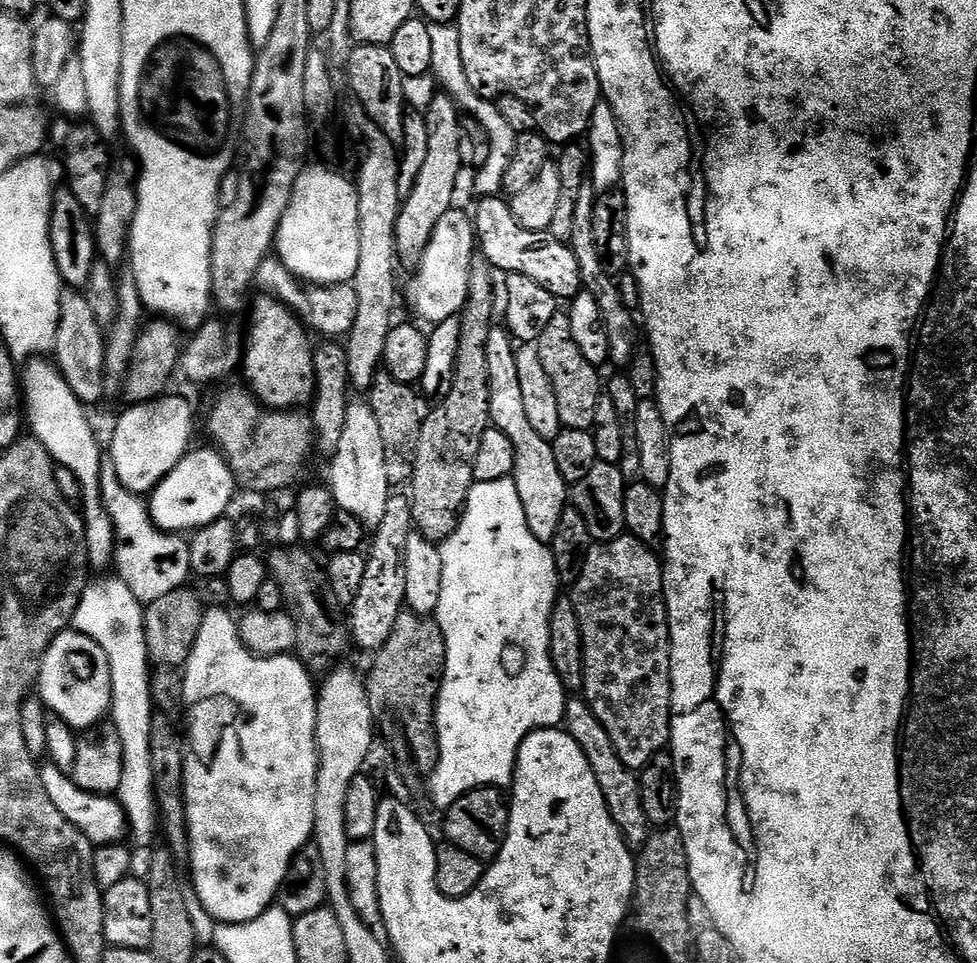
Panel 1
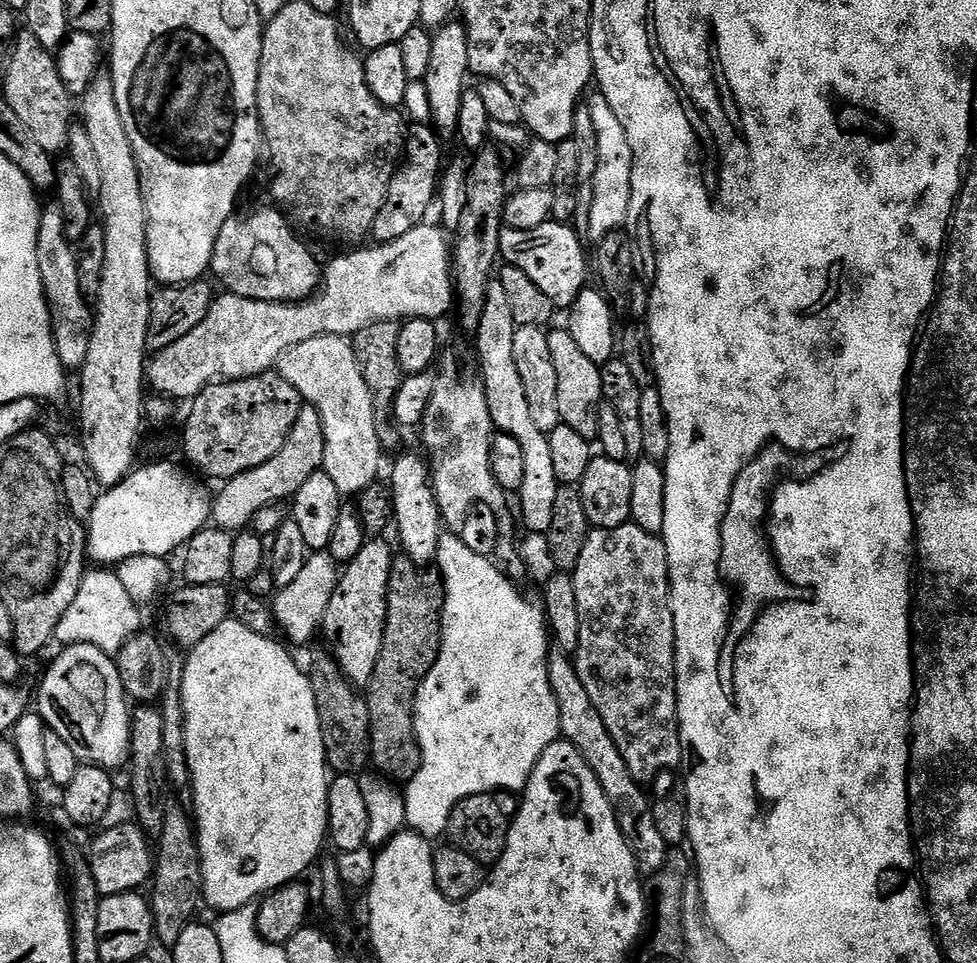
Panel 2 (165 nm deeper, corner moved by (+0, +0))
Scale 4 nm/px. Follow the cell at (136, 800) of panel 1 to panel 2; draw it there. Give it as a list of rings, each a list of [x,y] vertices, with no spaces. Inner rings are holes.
[[[85,571],[84,580],[78,586],[78,594],[74,602],[70,602],[70,608],[66,610],[66,614],[62,614],[58,622],[55,639],[67,641],[68,624],[72,624],[73,630],[80,632],[74,636],[75,643],[89,644],[103,652],[116,654],[128,639],[141,631],[142,608],[127,594],[115,571],[94,571],[98,572]]]

